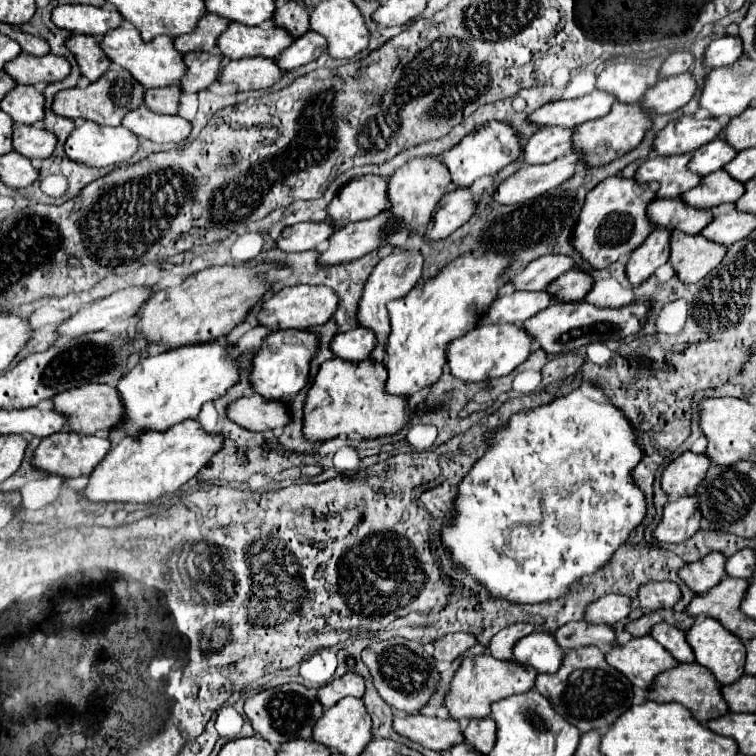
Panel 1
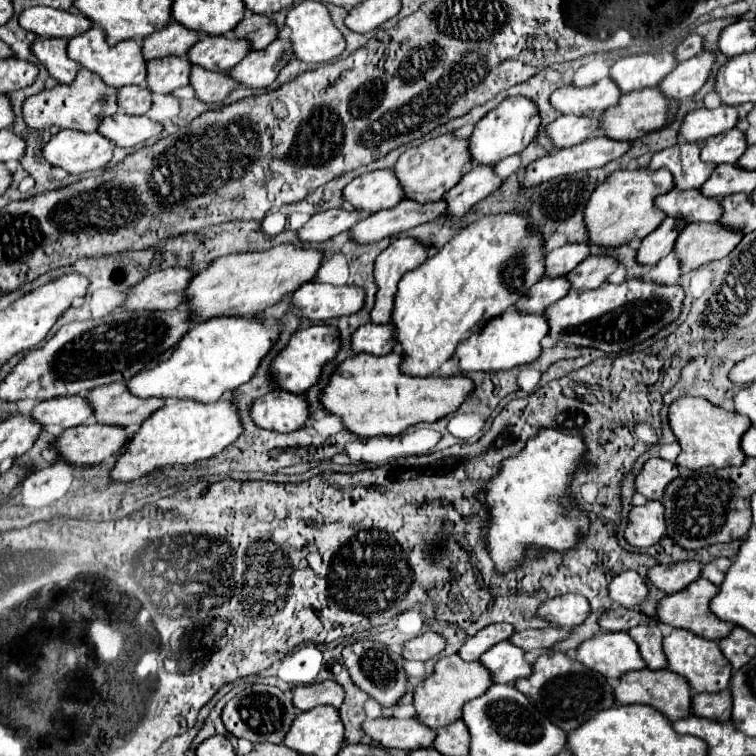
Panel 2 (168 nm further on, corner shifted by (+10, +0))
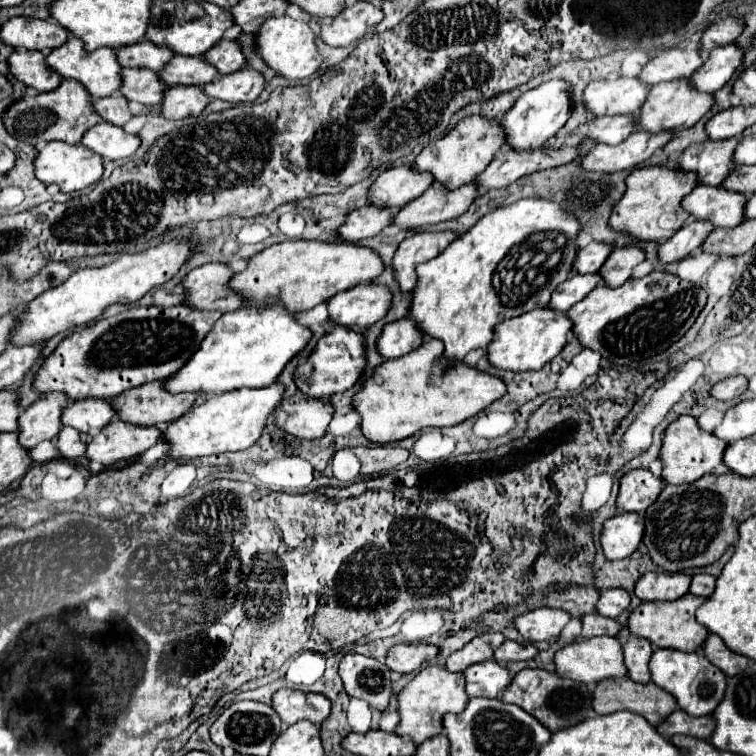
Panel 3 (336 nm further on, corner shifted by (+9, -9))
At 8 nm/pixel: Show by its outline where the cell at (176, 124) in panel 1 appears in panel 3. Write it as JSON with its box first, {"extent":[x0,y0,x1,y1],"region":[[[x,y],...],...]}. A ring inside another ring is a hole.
{"extent":[81,123,139,159],"region":[[[97,123],[85,131],[81,145],[101,155],[103,159],[125,159],[131,157],[139,147],[139,137],[125,133],[121,127],[109,123]]]}

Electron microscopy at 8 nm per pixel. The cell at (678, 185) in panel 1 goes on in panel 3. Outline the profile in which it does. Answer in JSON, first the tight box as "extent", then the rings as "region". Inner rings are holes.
{"extent":[679,131,749,185],"region":[[[745,131],[741,137],[731,137],[725,141],[689,145],[679,161],[681,169],[699,171],[699,183],[703,185],[721,185],[739,167],[733,161],[733,153],[745,135],[749,135],[749,131]]]}

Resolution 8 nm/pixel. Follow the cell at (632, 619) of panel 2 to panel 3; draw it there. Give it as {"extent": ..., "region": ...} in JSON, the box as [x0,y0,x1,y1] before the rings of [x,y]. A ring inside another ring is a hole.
{"extent":[581,613,621,637],"region":[[[589,613],[589,615],[583,615],[581,617],[581,637],[599,637],[599,635],[611,635],[615,637],[621,629],[621,625],[615,621],[615,619],[609,619],[609,617],[601,617],[601,615],[595,615],[595,613]]]}

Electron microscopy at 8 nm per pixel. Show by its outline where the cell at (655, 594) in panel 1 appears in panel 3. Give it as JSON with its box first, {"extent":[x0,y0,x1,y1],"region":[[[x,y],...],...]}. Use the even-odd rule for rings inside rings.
{"extent":[595,587,631,619],"region":[[[611,587],[611,589],[601,591],[599,601],[595,603],[595,611],[599,615],[603,615],[603,617],[615,619],[629,607],[629,601],[631,601],[631,597],[629,597],[629,593],[625,589]]]}

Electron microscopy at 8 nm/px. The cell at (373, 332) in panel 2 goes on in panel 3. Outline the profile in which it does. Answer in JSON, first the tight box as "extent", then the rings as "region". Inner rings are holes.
{"extent":[377,317,425,359],"region":[[[405,317],[401,321],[385,325],[377,341],[377,349],[383,355],[383,359],[395,359],[415,351],[423,343],[423,337],[425,335],[417,327],[417,323],[411,321],[411,317]]]}

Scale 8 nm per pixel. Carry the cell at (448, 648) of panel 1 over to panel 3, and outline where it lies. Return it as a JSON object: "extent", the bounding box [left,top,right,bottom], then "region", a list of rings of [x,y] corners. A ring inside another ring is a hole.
{"extent":[387,643,439,673],"region":[[[399,643],[393,645],[387,651],[387,667],[391,671],[397,673],[411,673],[411,671],[419,671],[419,667],[433,659],[439,653],[439,649],[435,645],[423,645],[423,643]]]}

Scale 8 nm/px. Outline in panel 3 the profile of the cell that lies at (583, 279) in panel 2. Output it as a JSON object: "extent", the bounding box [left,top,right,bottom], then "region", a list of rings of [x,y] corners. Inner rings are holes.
{"extent":[599,245,645,287],"region":[[[627,245],[627,247],[617,247],[611,255],[609,261],[599,269],[603,281],[611,287],[623,285],[629,277],[635,265],[639,265],[645,259],[645,249],[637,245]]]}

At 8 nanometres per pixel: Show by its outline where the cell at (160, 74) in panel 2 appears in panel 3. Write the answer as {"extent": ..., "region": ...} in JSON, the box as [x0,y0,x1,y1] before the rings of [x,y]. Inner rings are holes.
{"extent":[119,69,167,107],"region":[[[121,69],[119,93],[129,101],[137,101],[145,107],[159,105],[163,89],[167,87],[161,85],[161,81],[157,81],[157,73],[149,69]]]}

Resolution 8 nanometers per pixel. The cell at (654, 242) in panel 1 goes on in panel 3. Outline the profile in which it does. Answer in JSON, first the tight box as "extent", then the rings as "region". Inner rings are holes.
{"extent":[659,219,715,263],"region":[[[703,219],[683,225],[677,235],[673,235],[663,245],[659,245],[661,263],[673,263],[687,255],[697,253],[713,229],[715,229],[713,223]]]}

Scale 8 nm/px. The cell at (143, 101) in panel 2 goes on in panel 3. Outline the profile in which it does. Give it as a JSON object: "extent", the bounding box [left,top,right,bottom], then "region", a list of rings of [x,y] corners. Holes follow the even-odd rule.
{"extent":[91,93,133,127],"region":[[[121,93],[103,97],[103,99],[93,99],[91,107],[105,123],[119,125],[119,127],[125,125],[129,117],[133,117],[127,107],[127,101],[125,101],[125,97],[121,97]]]}

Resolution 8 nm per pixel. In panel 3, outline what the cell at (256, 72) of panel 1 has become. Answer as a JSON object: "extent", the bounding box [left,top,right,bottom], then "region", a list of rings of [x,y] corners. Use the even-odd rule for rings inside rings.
{"extent":[161,87,209,119],"region":[[[167,87],[161,101],[161,115],[165,119],[185,119],[199,115],[209,99],[199,87]]]}

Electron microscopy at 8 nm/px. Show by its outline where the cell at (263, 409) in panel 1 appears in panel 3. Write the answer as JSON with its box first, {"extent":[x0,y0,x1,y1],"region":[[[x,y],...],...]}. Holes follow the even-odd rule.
{"extent":[275,393,333,439],"region":[[[297,393],[277,407],[275,423],[299,439],[321,439],[327,433],[331,417],[333,405],[329,401]]]}

